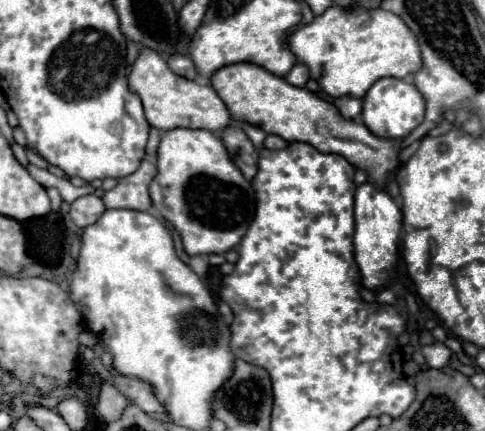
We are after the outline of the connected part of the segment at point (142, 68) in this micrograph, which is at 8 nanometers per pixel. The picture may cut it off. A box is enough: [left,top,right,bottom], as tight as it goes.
[128,49,232,133]

